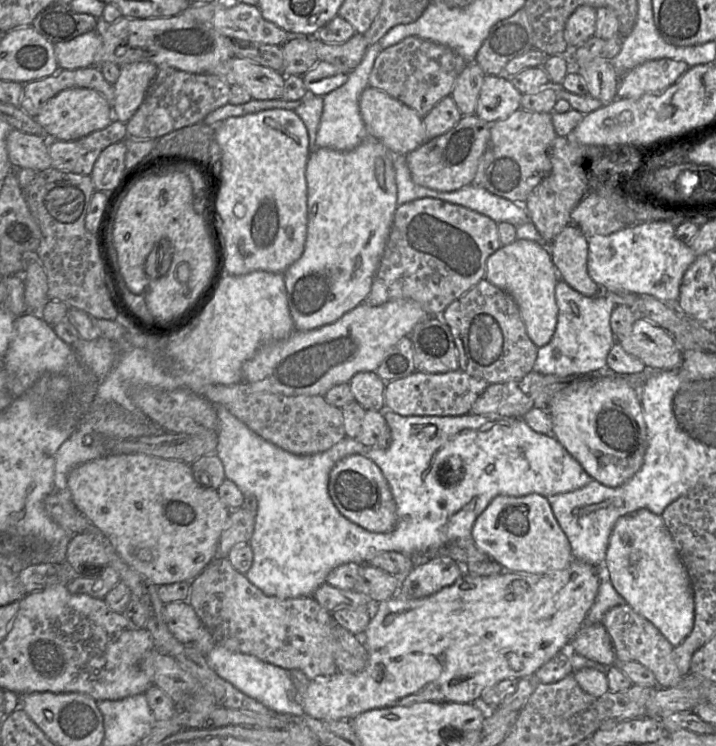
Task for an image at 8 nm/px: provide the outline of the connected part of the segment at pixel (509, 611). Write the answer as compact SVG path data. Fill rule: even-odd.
M574 559L567 567L543 574L515 573L503 571L493 576L474 576L464 573L456 582L437 593L419 599L405 599L396 595L377 605L377 612L367 629L360 637L368 652L366 667L357 673L338 671L330 676L318 676L310 680L306 692L301 696L305 714L318 720L351 720L357 715L377 708L407 706L416 702L455 702L473 703L480 699L483 692L506 679L521 680L534 675L545 663L559 652L567 650L569 643L578 630L585 624L586 615L596 599L602 573L597 567Z

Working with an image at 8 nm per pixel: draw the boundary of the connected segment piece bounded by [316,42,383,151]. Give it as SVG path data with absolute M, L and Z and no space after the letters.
M379 42L370 45L360 64L348 74L347 81L323 97L323 111L316 134L317 148L349 151L365 139L367 131L359 111L359 98L363 90L369 86L371 70L382 51Z

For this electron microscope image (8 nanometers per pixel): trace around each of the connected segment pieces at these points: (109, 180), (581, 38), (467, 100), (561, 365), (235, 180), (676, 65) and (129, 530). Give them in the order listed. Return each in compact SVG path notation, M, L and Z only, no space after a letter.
M125 140L109 145L100 153L90 175L97 191L109 192L120 182L128 171L126 153Z
M589 5L578 6L568 18L564 37L570 48L576 48L593 35L596 30L596 8Z
M473 61L458 76L450 96L463 116L474 115L478 96L486 74L480 65Z
M558 279L555 287L558 317L555 332L549 343L538 348L533 371L560 377L586 376L607 370L607 355L616 343L610 317L616 303L606 294L587 297Z
M269 109L228 118L215 126L221 149L221 186L216 199L226 247L226 274L239 276L253 271L284 273L304 250L307 235L306 165L310 155L307 128L291 110Z
M670 58L645 61L620 78L617 97L626 99L639 98L645 94L661 93L675 84L689 68L686 62Z
M118 454L107 455L73 468L67 479L67 487L70 497L88 520L97 527L112 543L120 557L136 572L145 576L157 586L173 584L177 582L190 582L215 559L219 539L227 526L231 510L220 499L217 490L200 486L193 475L191 465L174 459L160 458L145 454Z

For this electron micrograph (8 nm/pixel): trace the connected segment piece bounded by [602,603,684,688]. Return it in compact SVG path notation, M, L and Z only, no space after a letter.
M627 603L609 609L602 623L611 639L616 661L635 661L651 670L658 687L675 687L684 677L681 676L673 658L674 646L647 619L638 614Z

